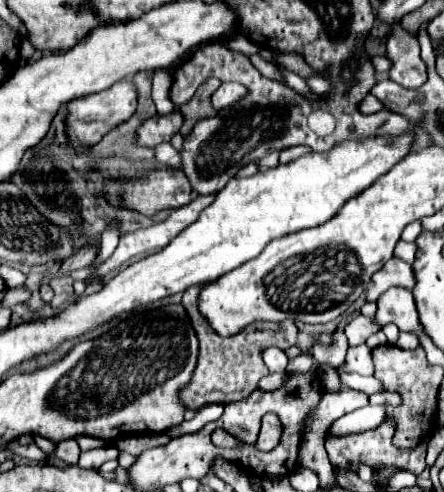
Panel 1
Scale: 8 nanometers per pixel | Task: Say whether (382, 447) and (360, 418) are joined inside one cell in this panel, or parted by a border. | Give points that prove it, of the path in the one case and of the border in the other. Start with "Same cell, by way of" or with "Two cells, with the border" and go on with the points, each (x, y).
Two cells, with the border (325, 441), (331, 437), (342, 437), (375, 429), (375, 427), (379, 427), (379, 425), (383, 423), (384, 418), (386, 418)

